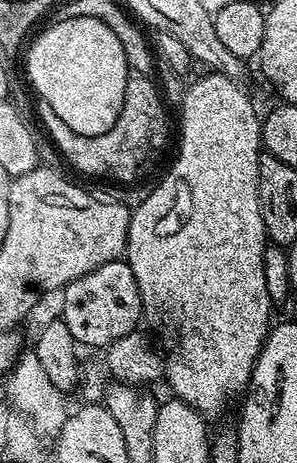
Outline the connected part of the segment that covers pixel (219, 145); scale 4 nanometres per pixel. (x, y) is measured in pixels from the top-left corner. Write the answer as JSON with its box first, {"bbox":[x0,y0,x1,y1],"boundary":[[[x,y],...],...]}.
{"bbox":[127,73,271,417],"boundary":[[[205,73],[202,79],[197,79],[194,83],[188,84],[185,97],[179,104],[179,110],[181,110],[181,152],[177,155],[177,160],[173,163],[173,168],[166,173],[161,179],[161,184],[154,189],[153,192],[149,191],[146,194],[144,201],[135,208],[132,208],[129,216],[129,246],[127,248],[127,262],[131,273],[135,273],[135,281],[139,285],[139,293],[141,294],[141,310],[143,312],[144,322],[150,323],[151,326],[157,330],[157,339],[161,342],[160,350],[163,352],[163,379],[164,382],[169,382],[169,387],[174,396],[178,399],[182,399],[187,405],[191,405],[196,411],[200,411],[202,415],[206,417],[212,417],[217,415],[237,394],[240,396],[242,392],[249,386],[249,378],[253,376],[253,366],[257,364],[257,358],[261,352],[261,346],[265,344],[265,339],[268,337],[271,330],[271,322],[269,323],[269,307],[271,308],[271,300],[267,293],[267,281],[263,278],[263,253],[267,246],[267,238],[264,229],[263,217],[260,216],[260,203],[259,203],[259,189],[257,188],[257,178],[259,177],[259,159],[263,152],[261,146],[261,119],[259,118],[259,111],[253,108],[253,103],[249,100],[247,92],[241,88],[242,84],[236,79],[229,79],[227,76],[218,73]]]}

